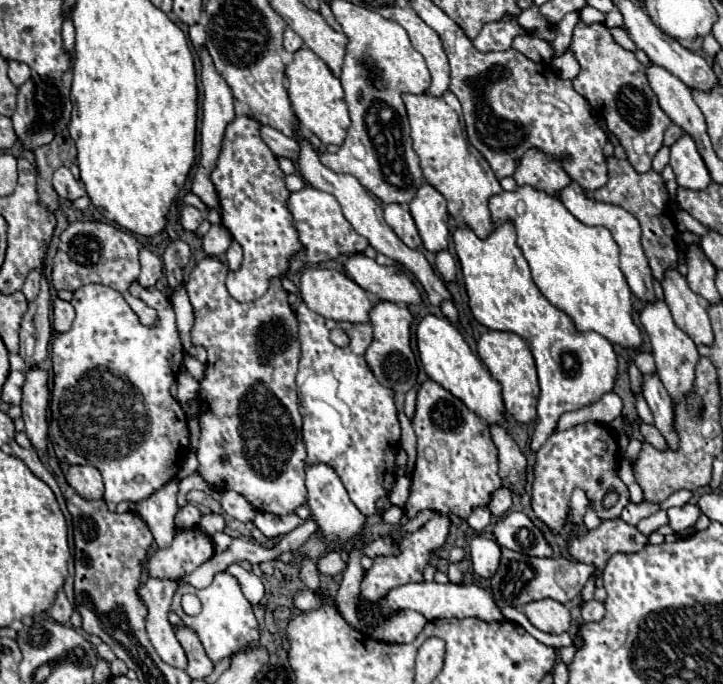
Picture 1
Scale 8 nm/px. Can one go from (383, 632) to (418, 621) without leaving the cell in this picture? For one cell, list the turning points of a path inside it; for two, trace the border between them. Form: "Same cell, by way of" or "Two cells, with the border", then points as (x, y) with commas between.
Same cell, by way of (400, 623)

